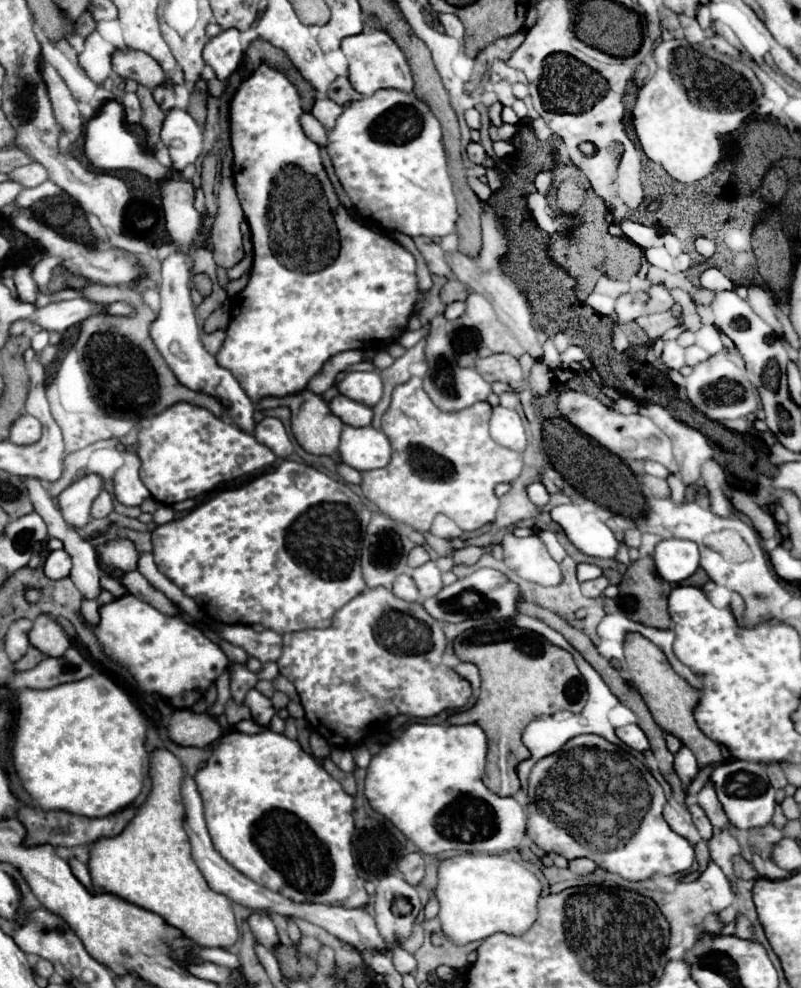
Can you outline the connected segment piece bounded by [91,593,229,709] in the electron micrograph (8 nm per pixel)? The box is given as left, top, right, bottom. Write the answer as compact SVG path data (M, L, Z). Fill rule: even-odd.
M127 593L101 605L99 617L99 623L91 627L91 631L105 657L113 663L121 663L133 675L141 691L167 699L173 709L191 709L229 665L225 653L197 627L187 625L179 615L157 611L135 595Z

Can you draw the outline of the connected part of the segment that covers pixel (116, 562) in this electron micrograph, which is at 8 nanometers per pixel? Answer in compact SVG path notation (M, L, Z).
M115 539L115 541L107 541L105 545L99 545L99 557L107 563L113 575L119 575L137 567L137 551L131 541Z

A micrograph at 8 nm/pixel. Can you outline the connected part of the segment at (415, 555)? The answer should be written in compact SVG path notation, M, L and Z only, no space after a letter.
M423 547L411 549L411 553L409 553L409 567L419 567L419 565L423 565L427 561L429 561L429 553Z

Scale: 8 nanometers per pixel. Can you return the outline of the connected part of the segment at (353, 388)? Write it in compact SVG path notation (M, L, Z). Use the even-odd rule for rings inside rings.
M355 371L347 373L347 377L337 385L339 393L351 397L353 401L363 401L363 405L375 407L381 399L383 387L377 371Z

